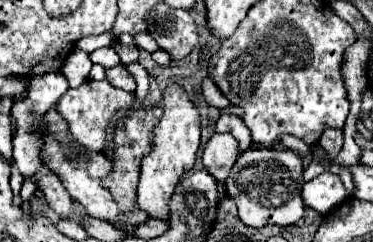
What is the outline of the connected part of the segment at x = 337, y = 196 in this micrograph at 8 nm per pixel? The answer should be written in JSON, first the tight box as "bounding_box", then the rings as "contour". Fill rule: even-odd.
{"bounding_box":[302,171,344,215],"contour":[[[324,171],[304,185],[302,199],[310,209],[318,211],[320,215],[328,215],[344,201],[344,185],[338,175]]]}

